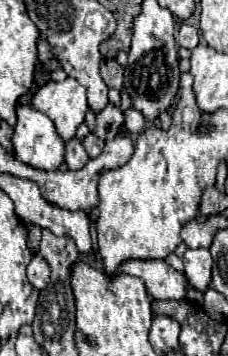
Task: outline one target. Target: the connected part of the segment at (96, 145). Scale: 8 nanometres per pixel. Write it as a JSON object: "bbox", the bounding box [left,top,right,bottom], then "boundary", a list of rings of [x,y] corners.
{"bbox":[82,134,104,158],"boundary":[[[88,134],[88,136],[82,140],[82,146],[86,148],[86,152],[88,152],[90,158],[96,158],[96,156],[104,150],[104,140],[96,138],[94,134]]]}

